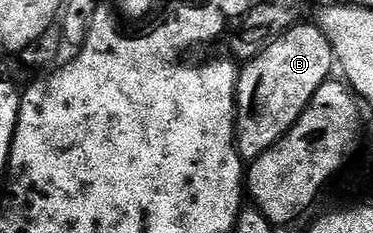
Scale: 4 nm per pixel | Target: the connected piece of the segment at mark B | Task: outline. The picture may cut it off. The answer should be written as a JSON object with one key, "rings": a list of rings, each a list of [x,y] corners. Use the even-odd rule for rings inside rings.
{"rings":[[[295,24],[278,37],[267,41],[258,51],[259,54],[247,66],[241,67],[238,76],[236,145],[239,156],[246,164],[256,161],[261,154],[268,152],[268,148],[272,148],[294,127],[296,120],[300,120],[300,116],[308,108],[312,96],[316,96],[316,92],[325,82],[331,81],[333,74],[330,73],[335,73],[336,70],[332,44],[318,24]]]}

